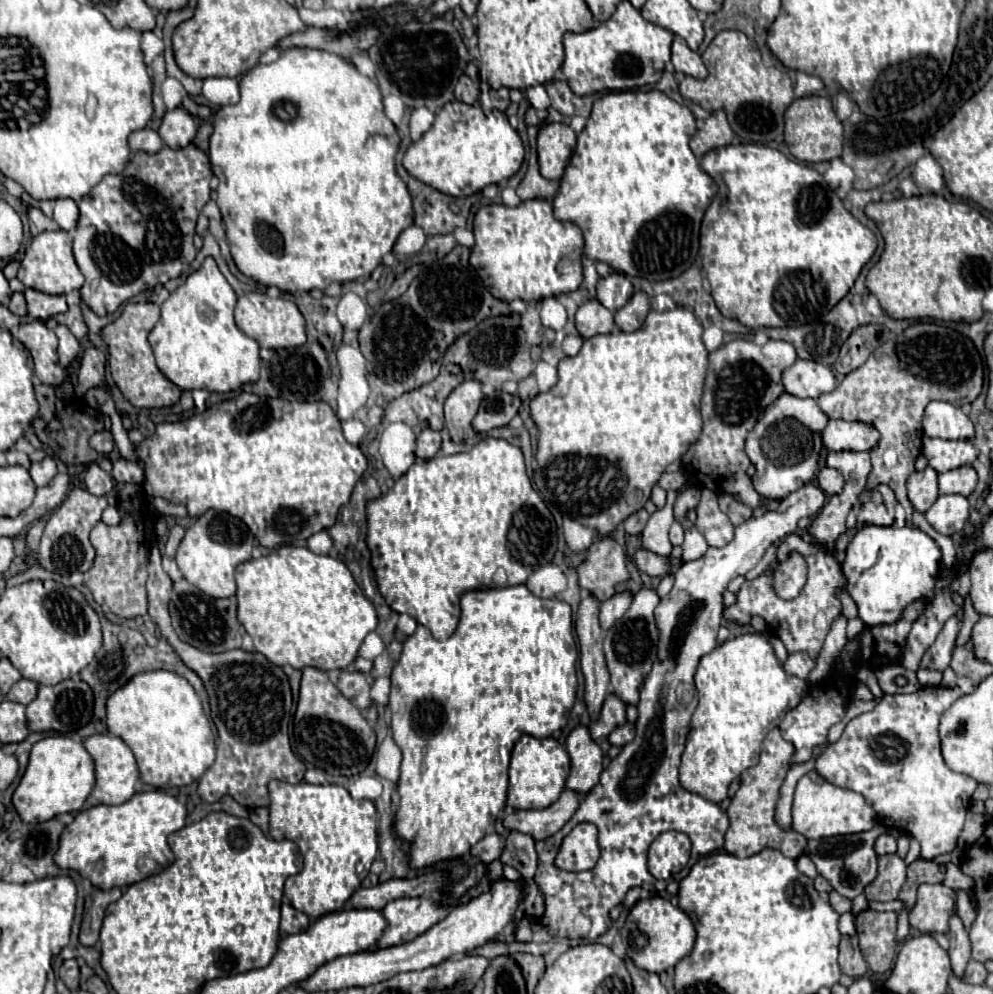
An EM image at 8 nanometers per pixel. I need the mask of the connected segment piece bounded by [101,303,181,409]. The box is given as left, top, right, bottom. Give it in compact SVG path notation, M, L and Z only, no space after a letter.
M127 303L123 313L101 329L101 339L109 349L109 371L127 401L135 407L169 407L179 401L181 389L173 385L155 365L151 345L147 341L149 331L159 321L159 305L155 303Z

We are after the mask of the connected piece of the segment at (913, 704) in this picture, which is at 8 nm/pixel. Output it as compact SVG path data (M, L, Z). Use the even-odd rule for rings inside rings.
M923 687L909 695L885 695L871 711L853 717L841 735L841 739L829 745L815 763L815 771L829 783L861 793L867 805L877 813L877 821L887 829L899 829L913 835L921 845L921 857L933 859L937 855L951 853L957 845L959 833L963 831L965 813L971 805L971 795L977 789L977 781L951 771L941 755L939 747L939 717L959 697L961 689L953 687Z

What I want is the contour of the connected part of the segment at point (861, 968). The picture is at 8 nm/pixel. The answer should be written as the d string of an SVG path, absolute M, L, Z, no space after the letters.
M843 935L839 943L839 967L845 975L863 977L867 973L867 961L859 951L857 937Z

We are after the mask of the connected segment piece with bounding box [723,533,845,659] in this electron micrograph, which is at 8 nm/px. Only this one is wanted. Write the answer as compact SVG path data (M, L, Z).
M791 533L785 539L781 539L779 549L783 553L799 551L809 565L809 577L807 577L807 583L805 583L803 591L799 593L799 597L795 597L791 601L777 599L777 595L771 589L769 577L747 580L745 583L747 589L739 589L735 593L737 601L735 601L735 605L723 609L723 617L733 621L735 625L749 625L753 615L761 615L767 621L767 625L773 629L773 633L777 633L777 637L785 643L789 653L803 651L803 653L811 655L811 659L817 659L833 619L841 613L841 603L835 597L835 591L837 591L837 587L845 587L845 575L843 575L841 565L837 563L837 559L833 555L821 551L813 543L805 543L797 533Z

